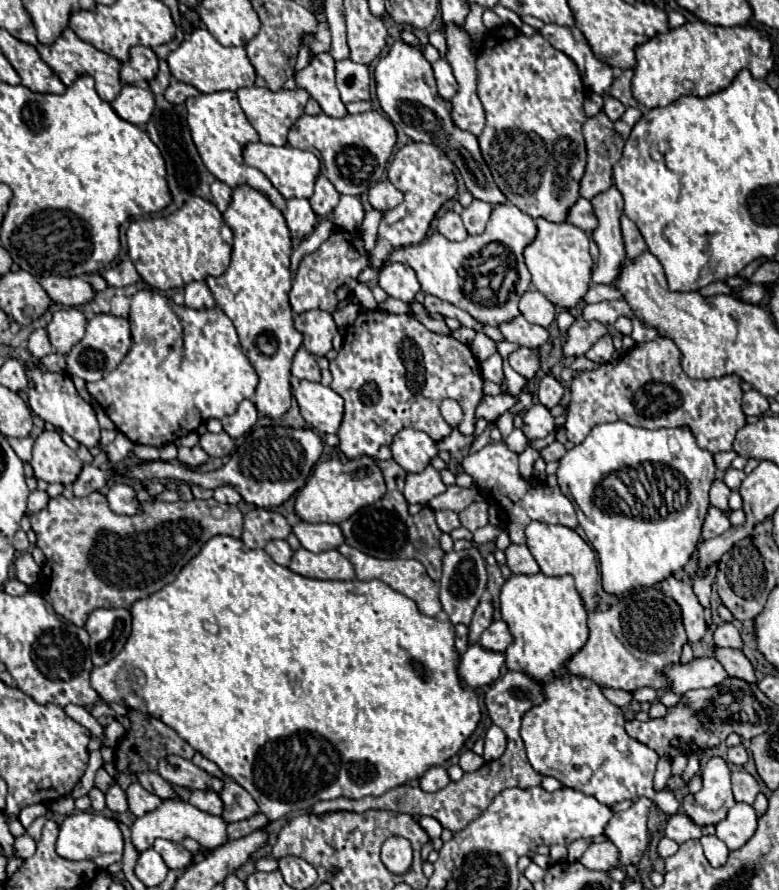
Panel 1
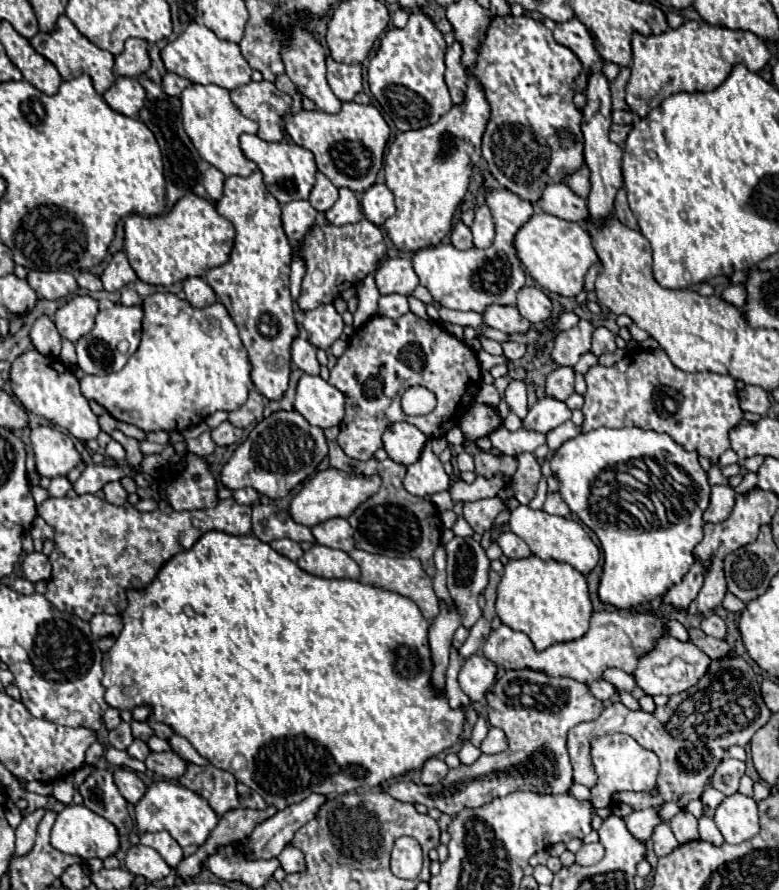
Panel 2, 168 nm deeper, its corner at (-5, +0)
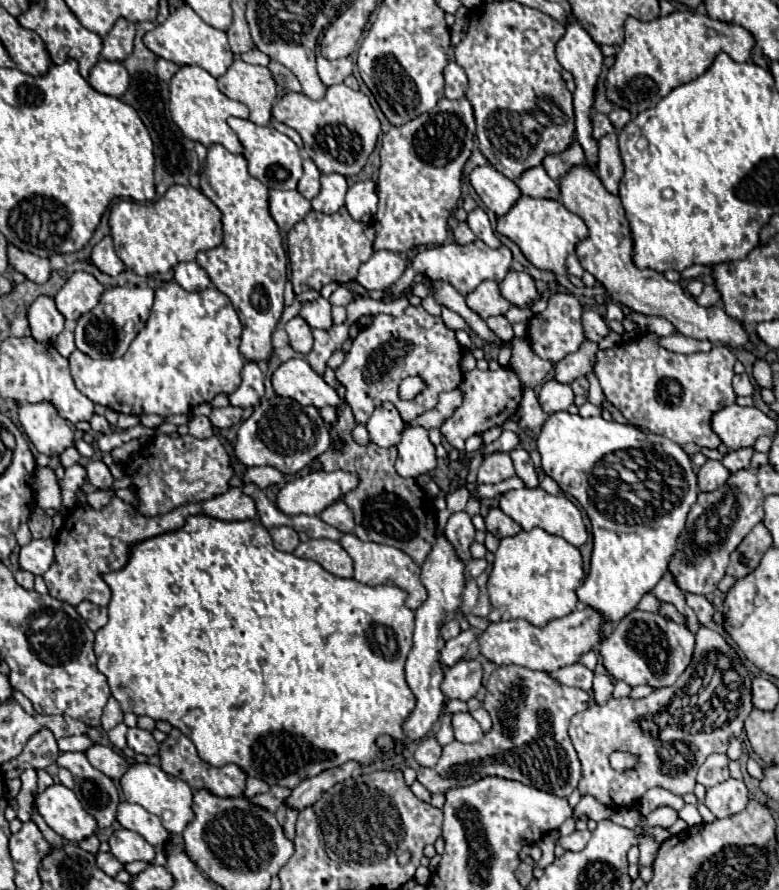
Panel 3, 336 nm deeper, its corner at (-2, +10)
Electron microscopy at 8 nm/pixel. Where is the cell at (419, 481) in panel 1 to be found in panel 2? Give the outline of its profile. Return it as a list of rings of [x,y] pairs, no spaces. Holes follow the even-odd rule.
[[[431,440],[421,450],[421,456],[415,464],[407,466],[407,474],[403,478],[403,486],[413,496],[431,496],[435,492],[449,490],[451,478],[445,474],[441,460],[431,450]]]

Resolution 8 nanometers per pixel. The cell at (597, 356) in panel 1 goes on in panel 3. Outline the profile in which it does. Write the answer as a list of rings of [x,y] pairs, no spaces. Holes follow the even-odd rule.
[[[586,310],[582,314],[582,324],[584,324],[584,332],[586,332],[586,338],[592,340],[592,342],[600,342],[602,338],[606,338],[610,334],[610,328],[608,324],[604,322],[604,318],[592,310]]]

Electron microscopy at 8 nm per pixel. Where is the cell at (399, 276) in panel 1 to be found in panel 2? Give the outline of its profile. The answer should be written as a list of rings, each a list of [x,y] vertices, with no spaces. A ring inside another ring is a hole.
[[[399,256],[399,258],[387,258],[375,270],[375,284],[379,294],[409,296],[419,284],[419,278],[411,266],[411,258]]]

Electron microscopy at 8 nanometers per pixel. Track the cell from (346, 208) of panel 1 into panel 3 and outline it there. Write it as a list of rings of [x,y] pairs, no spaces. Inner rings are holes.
[[[324,174],[322,176],[322,190],[312,200],[312,208],[318,212],[338,212],[344,206],[348,184],[342,174]]]

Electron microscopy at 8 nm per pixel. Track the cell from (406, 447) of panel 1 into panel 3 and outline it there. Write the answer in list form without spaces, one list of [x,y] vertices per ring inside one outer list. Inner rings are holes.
[[[384,402],[374,410],[366,428],[374,444],[378,444],[380,448],[390,448],[390,446],[396,446],[398,440],[402,440],[402,432],[406,424],[400,418],[396,406],[390,402]]]

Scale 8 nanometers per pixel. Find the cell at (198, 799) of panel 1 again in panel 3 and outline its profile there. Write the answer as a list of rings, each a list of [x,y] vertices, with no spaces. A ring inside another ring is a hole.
[[[172,730],[168,734],[168,738],[160,744],[160,768],[170,774],[170,776],[178,776],[180,780],[184,780],[192,790],[208,790],[214,796],[222,796],[222,798],[238,798],[244,792],[244,782],[246,782],[246,774],[236,766],[236,764],[226,764],[226,766],[212,766],[204,760],[200,760],[194,744],[180,732],[180,730]]]

